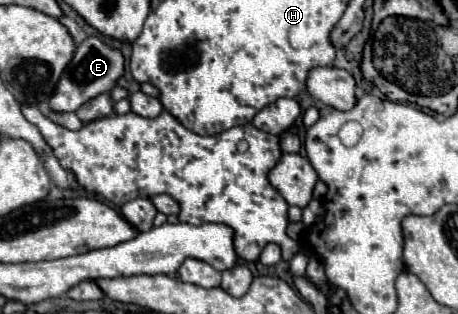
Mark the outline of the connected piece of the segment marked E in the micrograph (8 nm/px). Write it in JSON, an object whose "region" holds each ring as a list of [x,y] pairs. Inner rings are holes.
{"region":[[[89,36],[87,40],[83,40],[77,46],[75,56],[73,56],[71,64],[65,68],[65,72],[61,74],[61,80],[57,84],[55,94],[51,96],[49,104],[57,112],[75,112],[81,104],[93,100],[93,96],[111,92],[111,88],[117,84],[117,80],[123,74],[125,74],[125,58],[123,58],[121,50],[107,46],[97,36]]]}

